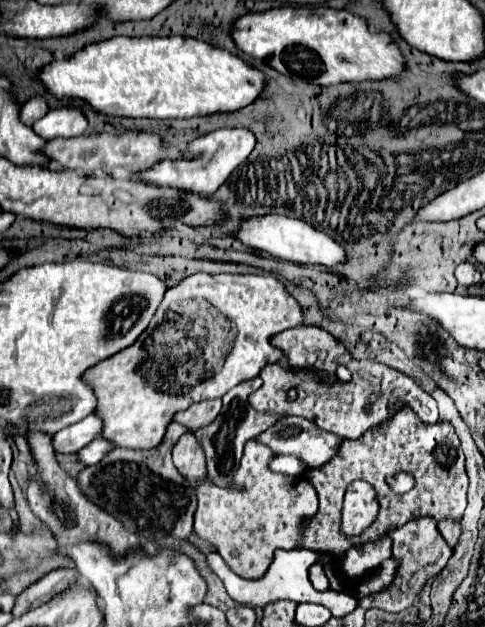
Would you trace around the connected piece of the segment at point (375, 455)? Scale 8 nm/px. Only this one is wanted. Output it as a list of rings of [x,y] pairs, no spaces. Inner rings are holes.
[[[403,408],[399,412],[395,412],[393,418],[389,418],[385,422],[385,426],[379,426],[379,430],[373,430],[371,434],[363,434],[363,438],[357,440],[345,440],[339,454],[327,462],[327,466],[321,466],[319,470],[307,470],[305,472],[307,480],[315,486],[315,490],[319,490],[319,514],[311,520],[307,520],[305,532],[303,532],[303,548],[311,548],[311,550],[323,550],[323,552],[331,552],[335,554],[335,558],[341,562],[343,554],[347,548],[351,548],[353,544],[363,544],[369,542],[373,538],[347,538],[345,534],[341,534],[341,504],[343,504],[343,496],[347,486],[357,480],[357,478],[371,478],[369,482],[375,484],[375,492],[381,498],[381,536],[385,536],[389,530],[403,526],[409,520],[421,518],[421,516],[433,516],[435,520],[443,520],[443,518],[461,518],[463,510],[467,506],[467,486],[469,486],[469,478],[465,472],[465,456],[461,450],[461,442],[459,436],[455,434],[451,422],[439,422],[439,424],[423,424],[419,420],[419,416],[411,410],[411,408]],[[399,472],[407,472],[415,478],[415,488],[411,488],[405,494],[395,494],[389,484],[385,482],[387,476],[397,476]]]

